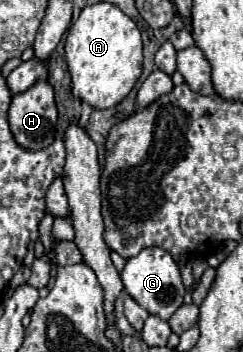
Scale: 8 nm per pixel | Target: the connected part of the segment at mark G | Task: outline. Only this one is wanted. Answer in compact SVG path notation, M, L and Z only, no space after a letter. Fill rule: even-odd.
M159 247L143 249L137 257L127 259L127 263L119 275L123 281L123 291L131 299L135 299L143 309L147 309L151 315L157 315L163 321L167 321L183 305L185 287L181 281L179 267L173 261L173 257Z

